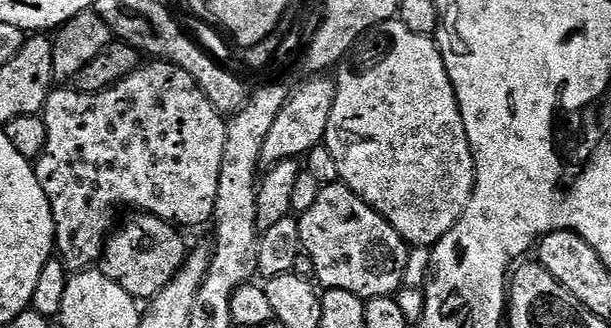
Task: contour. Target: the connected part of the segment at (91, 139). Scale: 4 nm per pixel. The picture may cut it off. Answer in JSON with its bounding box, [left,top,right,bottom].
[34,61,228,272]

